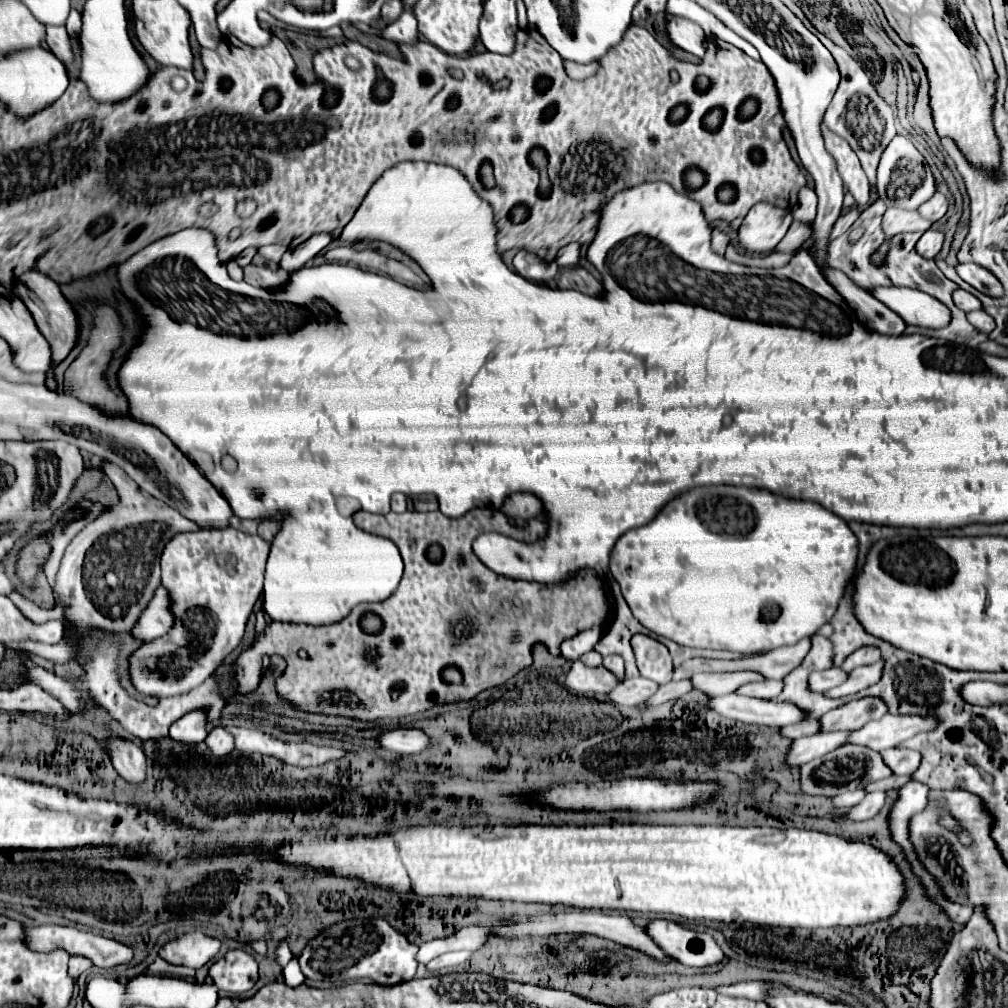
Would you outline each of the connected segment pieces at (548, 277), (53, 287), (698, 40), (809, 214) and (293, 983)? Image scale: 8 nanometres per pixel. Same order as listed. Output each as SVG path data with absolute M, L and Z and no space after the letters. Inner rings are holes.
M520 251L516 253L514 257L514 267L516 271L530 279L530 281L538 281L538 283L548 283L556 277L558 273L558 265L552 261L552 263L546 263L542 261L538 255L534 253L528 253L528 251Z
M28 271L20 277L22 281L22 287L24 287L24 295L20 297L26 307L30 309L32 317L36 319L36 325L40 329L40 333L46 337L46 341L50 343L52 347L52 363L46 371L46 381L44 385L50 389L50 391L56 391L56 381L54 381L54 369L58 367L58 363L62 363L62 359L66 359L66 355L70 353L70 349L74 347L76 343L76 315L74 311L70 309L68 301L62 297L60 293L60 287L46 275L38 273L38 271Z
M666 13L666 33L668 33L668 39L676 47L680 47L682 51L686 51L690 55L696 55L700 59L704 57L706 35L704 35L702 27L698 27L696 23Z
M802 187L802 191L798 193L798 203L792 207L792 215L796 221L804 221L804 223L812 223L816 217L816 193L810 187Z
M292 957L290 963L282 969L282 975L284 975L284 983L290 985L290 987L298 987L298 985L304 983L304 975L302 975L302 971L298 967L298 959L296 957Z

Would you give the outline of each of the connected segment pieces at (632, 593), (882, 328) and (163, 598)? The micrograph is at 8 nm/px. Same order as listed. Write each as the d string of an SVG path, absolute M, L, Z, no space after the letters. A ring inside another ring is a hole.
M694 487L694 491L686 491L682 499L672 499L670 503L666 503L666 507L662 507L662 511L658 511L658 515L650 523L646 523L646 527L632 529L618 539L614 551L610 553L610 573L620 585L620 591L634 617L652 633L686 647L726 649L746 655L794 645L804 637L812 637L834 615L840 599L844 597L846 583L854 575L856 561L858 541L848 523L844 519L838 519L838 515L834 515L832 511L818 507L818 503L806 503L804 499L786 499L782 495L770 495L770 491L754 491L750 487ZM762 609L778 609L778 617L774 621L764 621Z
M822 269L822 273L834 287L838 287L836 291L848 301L848 305L852 307L860 323L866 325L870 331L876 331L882 335L902 335L904 333L906 323L894 311L890 311L886 305L874 299L868 291L854 285L844 273L834 271L834 269L828 269L828 271Z
M160 585L154 591L148 607L144 607L142 615L138 617L138 625L132 627L130 635L146 643L150 639L158 639L160 635L166 635L172 625L174 625L174 615L170 611L170 595Z

